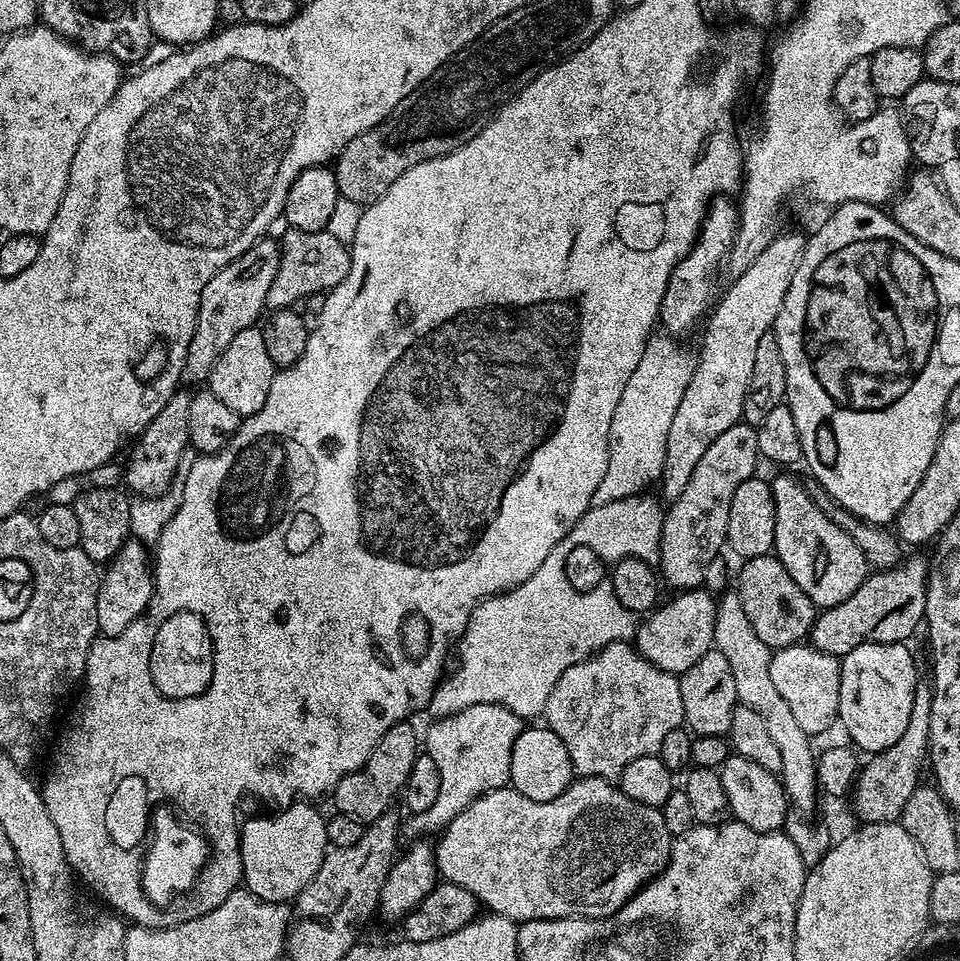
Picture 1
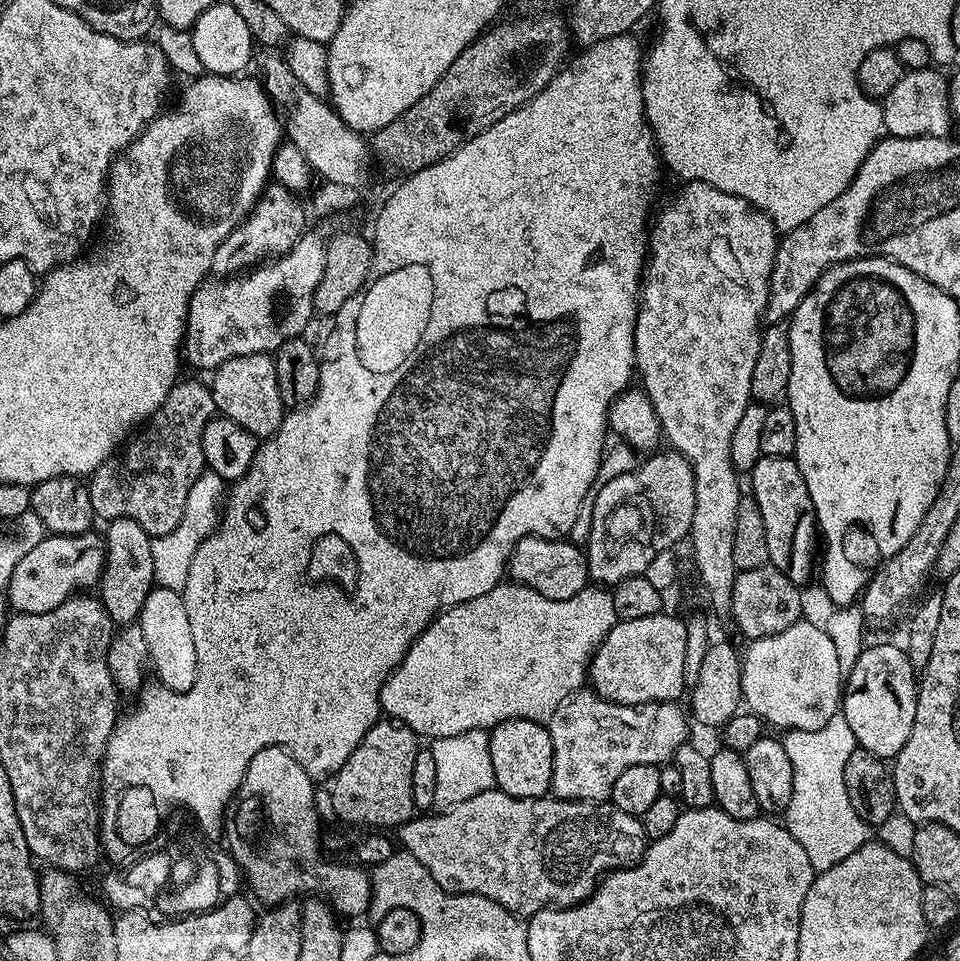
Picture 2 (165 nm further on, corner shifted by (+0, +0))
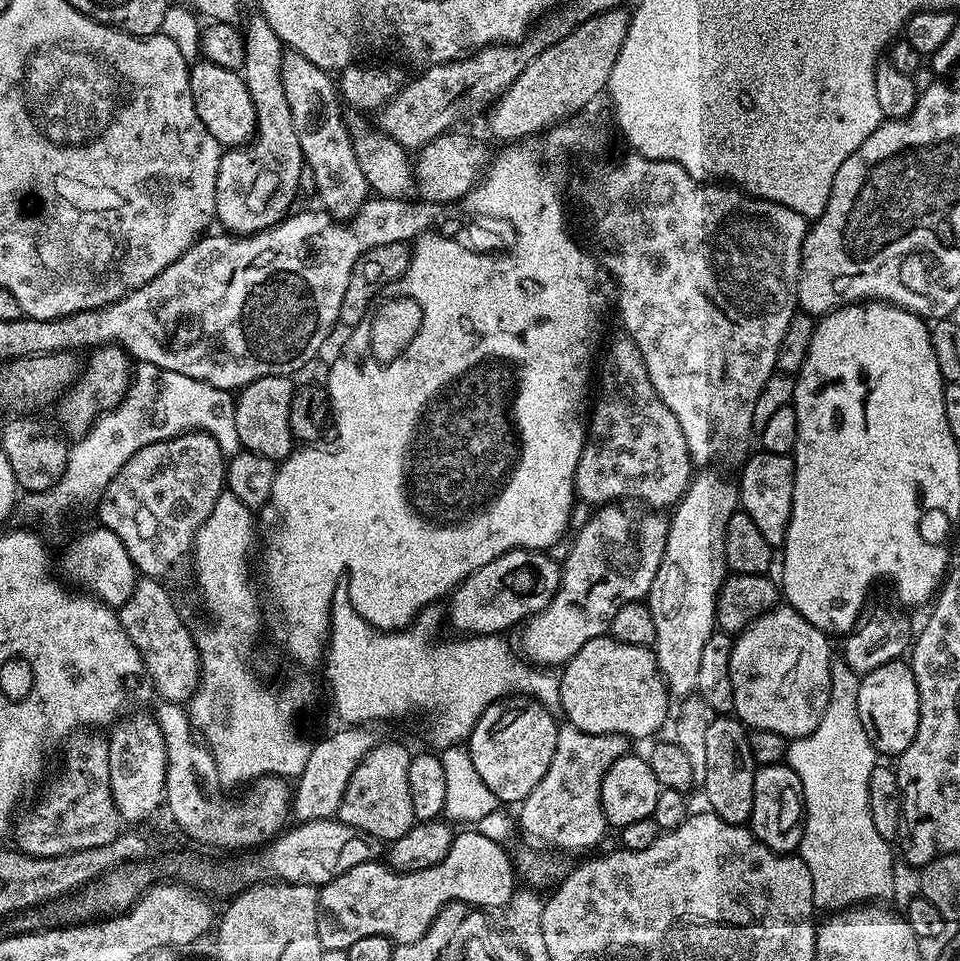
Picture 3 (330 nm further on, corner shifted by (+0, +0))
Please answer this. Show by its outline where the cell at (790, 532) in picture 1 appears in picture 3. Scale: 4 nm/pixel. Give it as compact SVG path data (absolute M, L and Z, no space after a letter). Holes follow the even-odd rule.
M763 450L749 455L743 461L738 487L740 489L740 508L747 516L754 518L758 531L773 546L783 545L784 532L790 522L790 510L794 502L794 478L796 461L791 455L770 454Z

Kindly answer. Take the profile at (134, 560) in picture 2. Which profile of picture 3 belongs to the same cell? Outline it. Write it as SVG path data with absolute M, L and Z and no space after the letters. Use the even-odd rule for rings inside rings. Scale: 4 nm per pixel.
M140 578L134 594L118 610L118 615L130 642L138 650L151 687L161 701L187 705L200 685L200 655L193 629L180 617L172 596L156 578Z

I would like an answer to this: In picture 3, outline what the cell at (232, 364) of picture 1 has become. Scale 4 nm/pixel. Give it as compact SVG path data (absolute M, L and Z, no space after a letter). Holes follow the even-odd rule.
M267 376L250 382L239 389L236 399L235 425L238 426L240 447L243 451L253 452L274 462L285 460L294 450L290 430L290 404L294 391L292 376Z

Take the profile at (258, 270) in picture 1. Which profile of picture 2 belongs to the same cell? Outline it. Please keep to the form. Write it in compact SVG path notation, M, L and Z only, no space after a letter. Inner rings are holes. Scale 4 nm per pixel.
M275 182L269 183L268 187L264 189L264 193L261 194L260 201L253 206L252 215L224 239L222 246L218 246L216 254L217 257L222 258L219 261L218 268L221 268L224 274L236 274L241 270L251 269L253 266L259 265L269 258L286 255L303 238L306 231L304 208L300 205L300 200L301 197L297 193L286 190Z

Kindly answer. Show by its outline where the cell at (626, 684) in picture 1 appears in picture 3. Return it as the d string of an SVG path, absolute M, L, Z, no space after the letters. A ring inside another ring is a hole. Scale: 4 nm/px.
M564 726L556 733L554 758L550 758L550 770L542 777L542 782L530 790L530 794L518 805L518 824L528 836L541 840L544 844L553 844L556 848L569 848L572 852L584 852L592 848L609 831L610 825L602 814L602 778L606 770L623 756L629 755L630 741L618 734L586 734L571 726Z

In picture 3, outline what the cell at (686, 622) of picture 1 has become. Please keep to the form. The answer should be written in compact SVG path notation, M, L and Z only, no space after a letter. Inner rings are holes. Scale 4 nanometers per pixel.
M605 634L586 642L574 658L563 665L560 677L560 707L559 711L571 727L582 730L586 734L618 734L628 737L629 741L644 740L652 736L669 719L668 700L670 693L662 674L658 670L656 653L651 647L630 646L626 642L618 642L611 635Z

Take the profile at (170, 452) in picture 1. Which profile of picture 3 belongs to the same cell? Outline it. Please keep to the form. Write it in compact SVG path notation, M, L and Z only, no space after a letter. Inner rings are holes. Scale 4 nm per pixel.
M184 432L168 440L144 446L116 474L107 489L98 497L100 520L126 546L126 554L134 562L137 573L144 578L165 578L180 563L189 559L192 542L202 522L210 518L214 502L226 491L226 457L210 433Z

